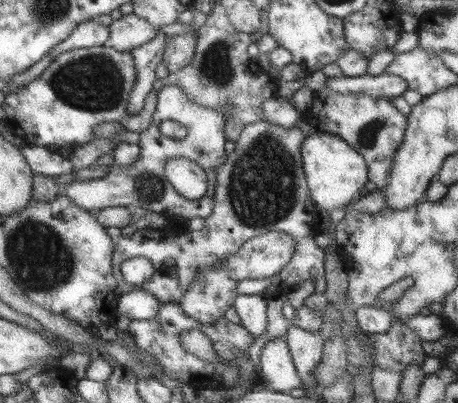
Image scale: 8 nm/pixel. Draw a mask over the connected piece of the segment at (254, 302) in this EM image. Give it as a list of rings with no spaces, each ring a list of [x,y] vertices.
[[[238,295],[234,308],[241,318],[241,325],[255,338],[266,332],[267,298],[260,295]]]

